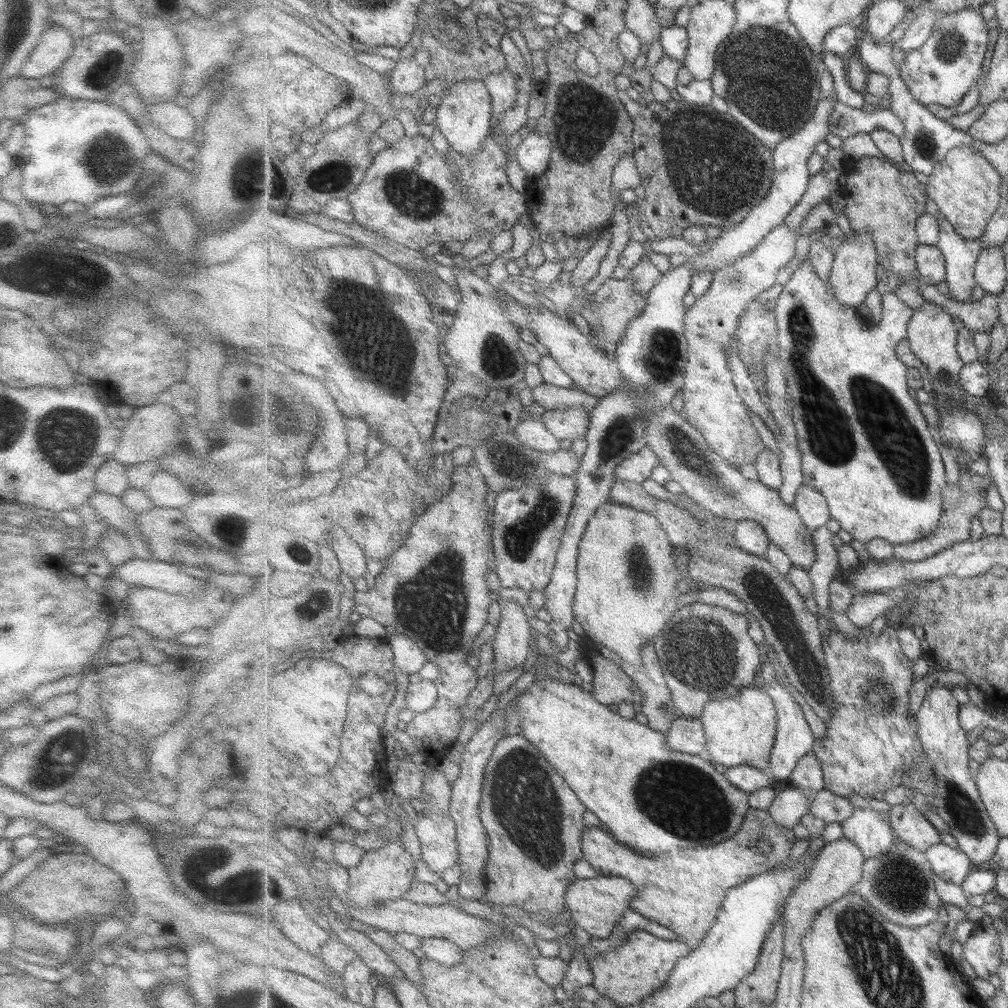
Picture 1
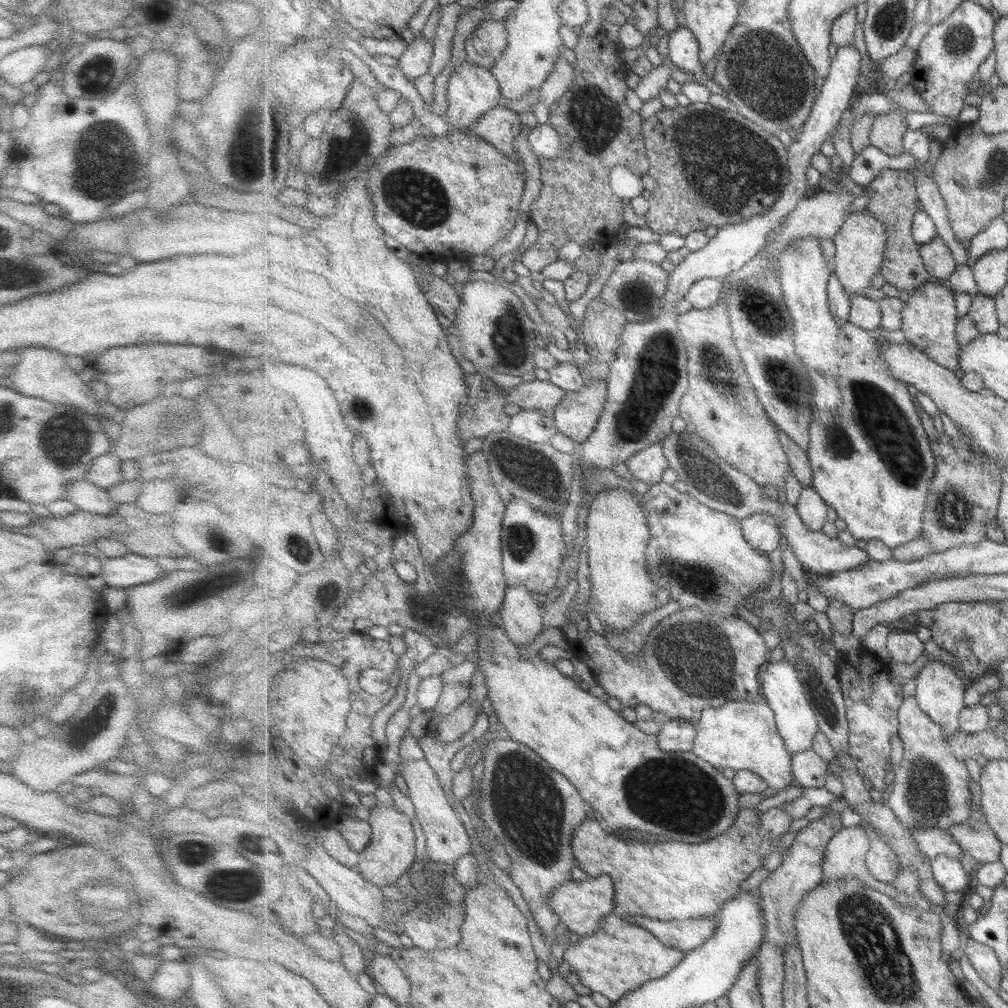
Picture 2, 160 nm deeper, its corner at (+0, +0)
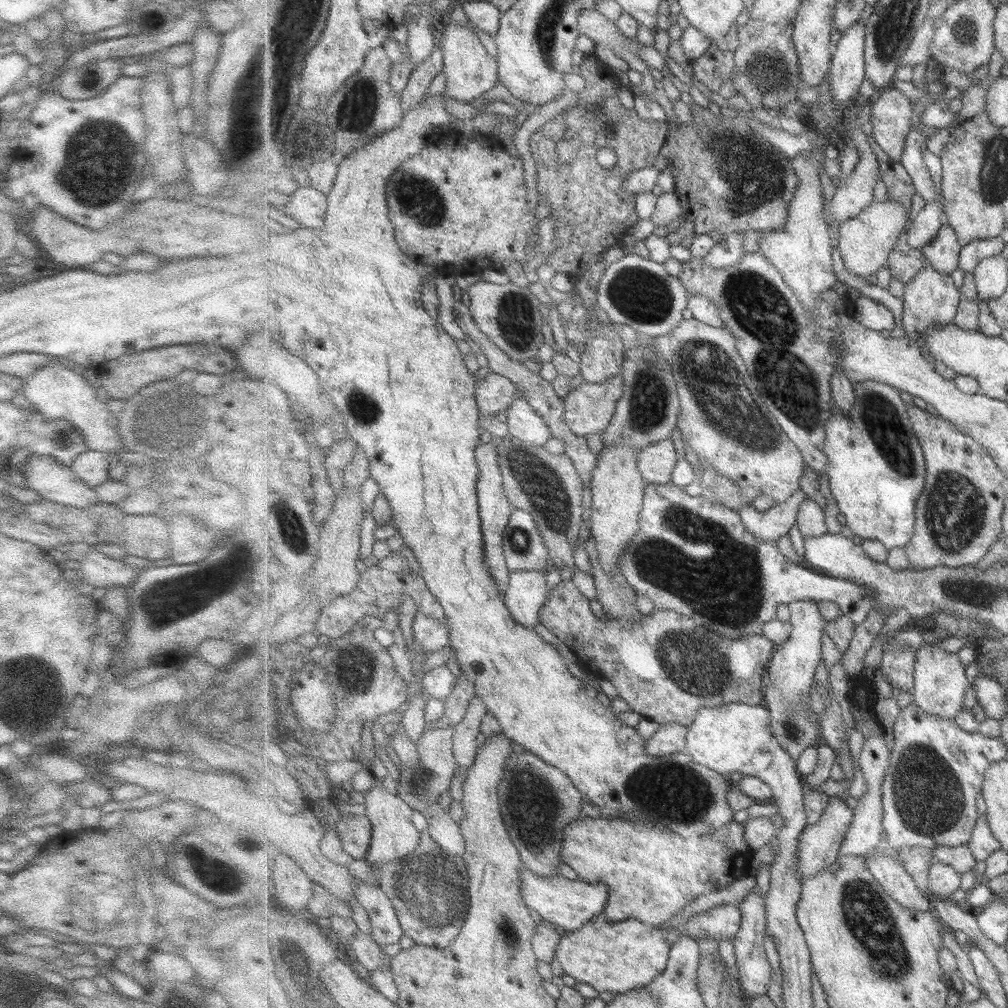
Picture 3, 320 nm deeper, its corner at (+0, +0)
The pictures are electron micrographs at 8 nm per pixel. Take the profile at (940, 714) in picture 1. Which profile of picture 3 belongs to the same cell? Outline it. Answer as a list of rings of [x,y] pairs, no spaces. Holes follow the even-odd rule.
[[[925,643],[918,648],[914,682],[912,703],[927,714],[939,716],[939,718],[956,719],[957,714],[965,710],[963,705],[965,691],[971,688],[972,683],[967,680],[965,665],[961,662],[961,658],[957,653],[949,652],[944,644]]]

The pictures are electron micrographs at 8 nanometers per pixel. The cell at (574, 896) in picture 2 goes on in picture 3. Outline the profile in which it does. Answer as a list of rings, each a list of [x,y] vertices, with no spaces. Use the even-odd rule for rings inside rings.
[[[529,867],[522,869],[522,897],[528,908],[551,924],[561,926],[566,932],[582,928],[592,918],[605,912],[609,890],[605,884],[587,884],[581,880],[570,880],[561,873],[554,877],[542,877],[535,874]]]

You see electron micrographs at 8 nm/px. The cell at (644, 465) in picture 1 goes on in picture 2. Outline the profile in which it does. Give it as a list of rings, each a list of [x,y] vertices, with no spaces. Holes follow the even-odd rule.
[[[655,443],[640,450],[629,461],[625,462],[627,469],[637,480],[653,486],[662,482],[664,472],[670,466],[663,443]]]

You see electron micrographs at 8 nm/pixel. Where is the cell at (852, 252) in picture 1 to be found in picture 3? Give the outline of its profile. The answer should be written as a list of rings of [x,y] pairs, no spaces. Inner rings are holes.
[[[887,199],[885,202],[873,202],[858,216],[840,224],[838,248],[847,272],[855,277],[869,278],[887,267],[892,251],[912,220],[903,204]]]

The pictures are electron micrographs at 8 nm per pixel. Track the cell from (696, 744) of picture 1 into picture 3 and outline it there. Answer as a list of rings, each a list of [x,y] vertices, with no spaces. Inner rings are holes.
[[[681,724],[661,725],[647,740],[647,755],[669,757],[676,753],[684,753],[687,747],[687,734],[688,728]]]

